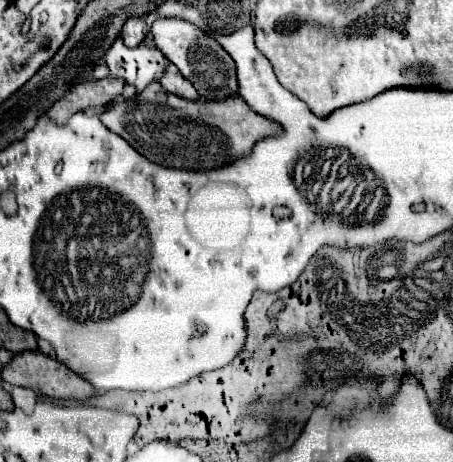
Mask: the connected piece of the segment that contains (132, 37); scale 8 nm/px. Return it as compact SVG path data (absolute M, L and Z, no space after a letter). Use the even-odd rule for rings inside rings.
M130 18L126 20L124 28L122 28L122 40L126 46L140 46L144 42L144 20L142 18Z

